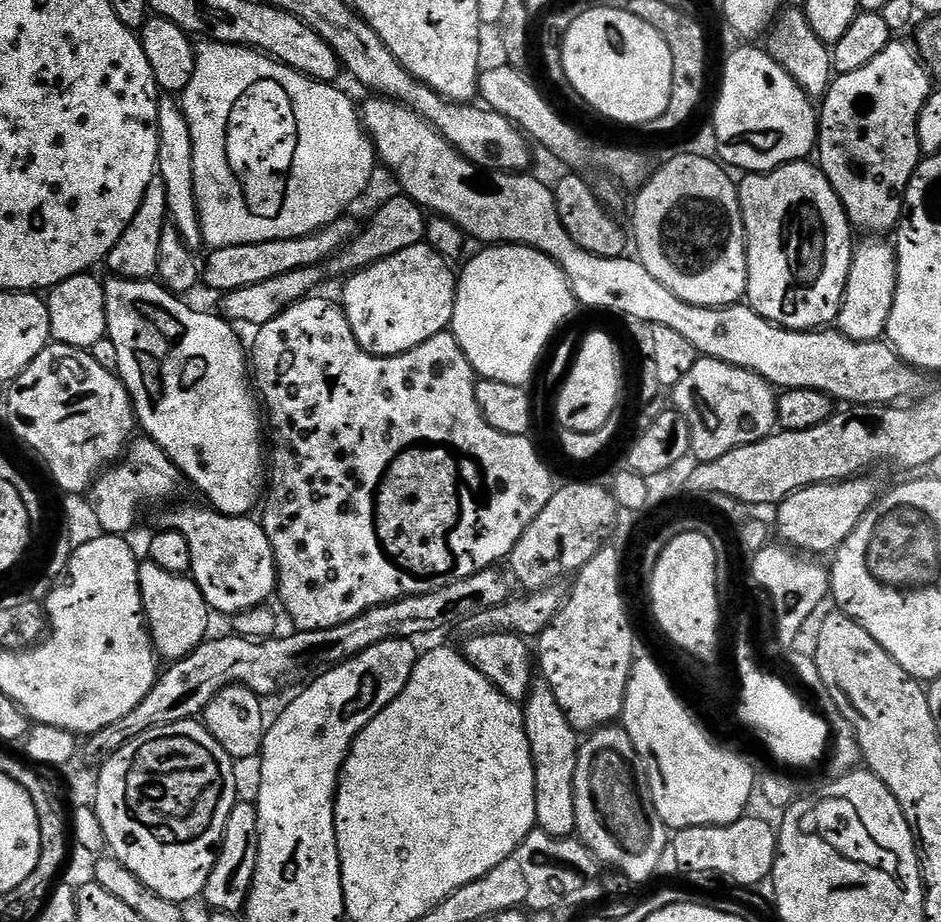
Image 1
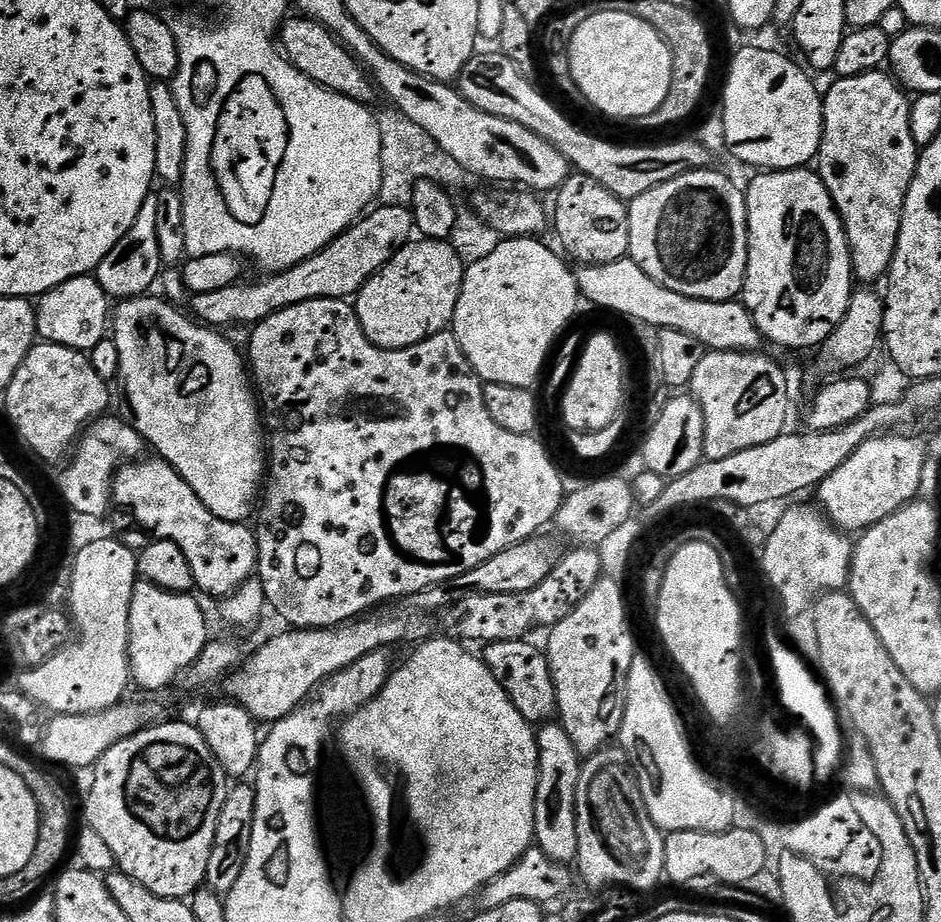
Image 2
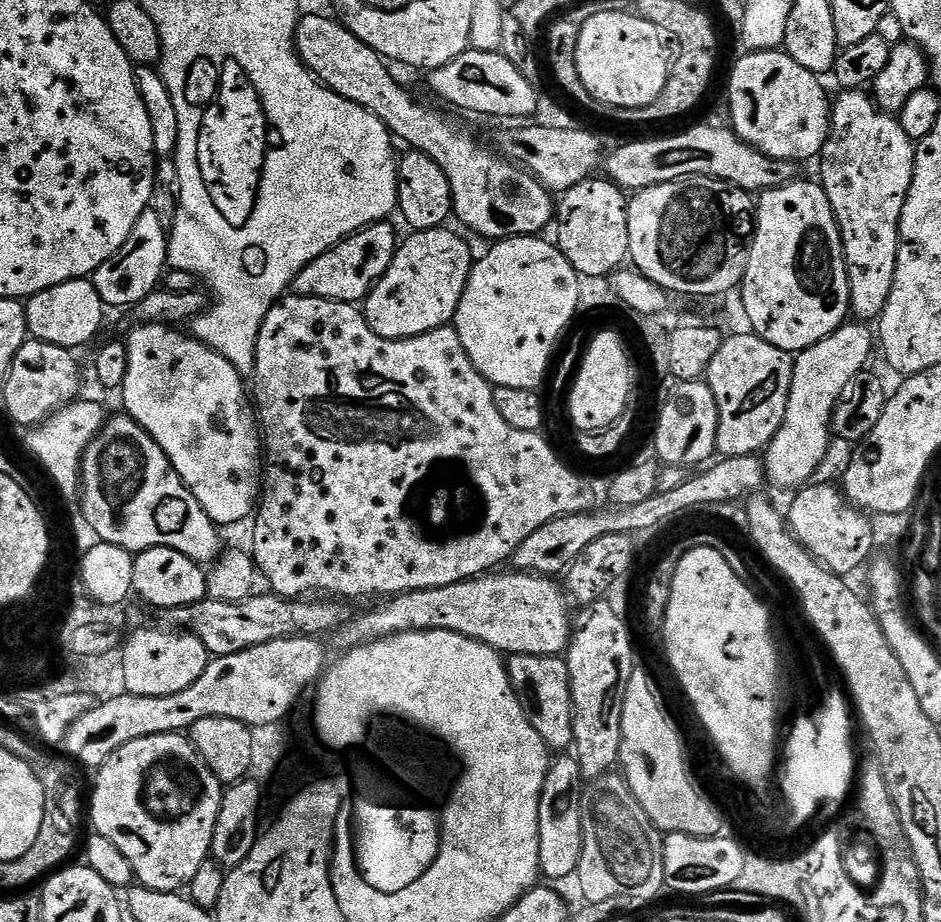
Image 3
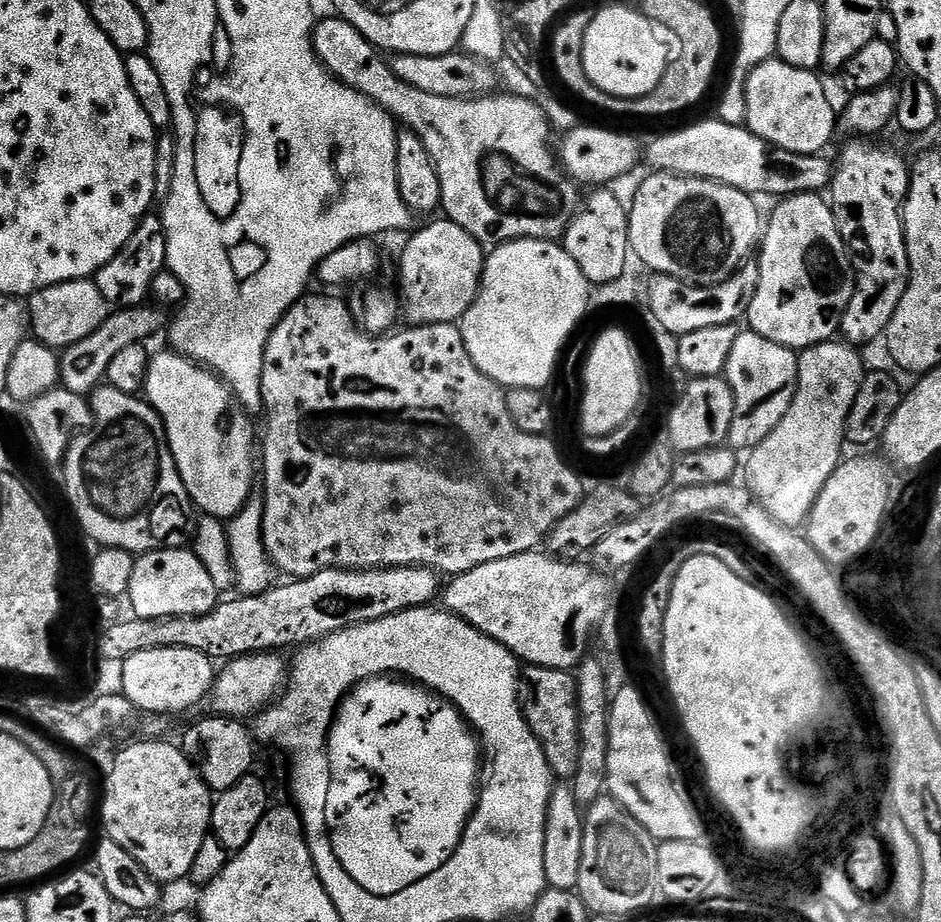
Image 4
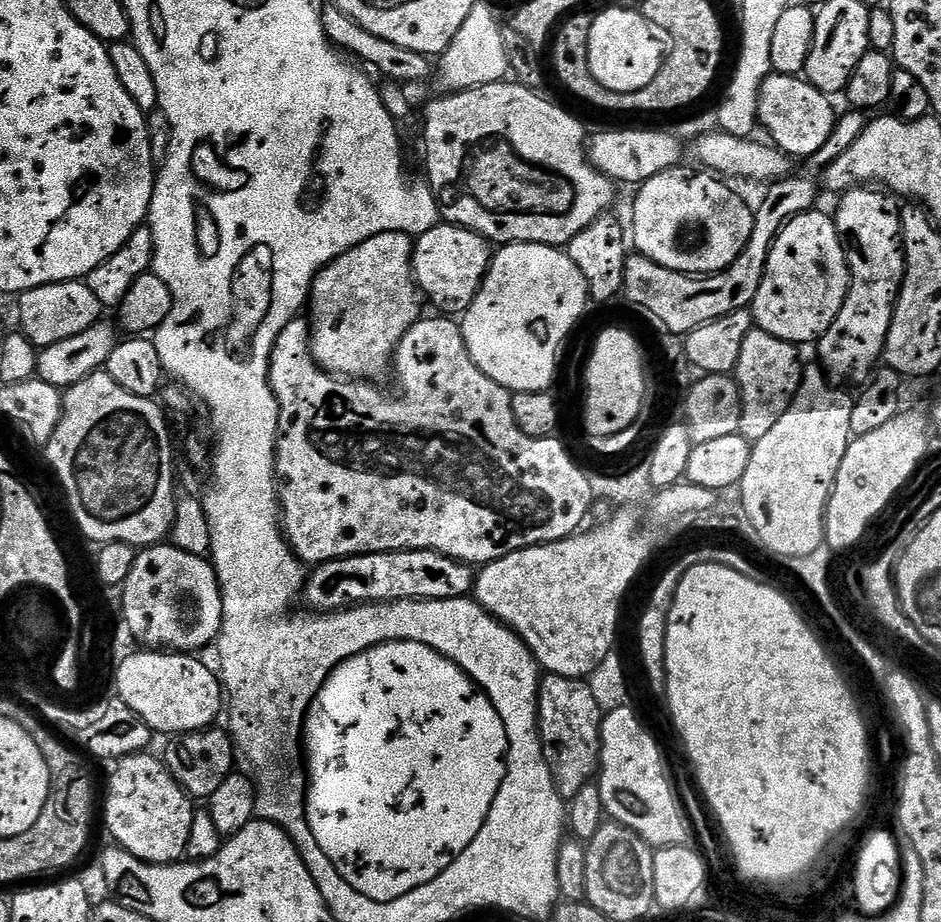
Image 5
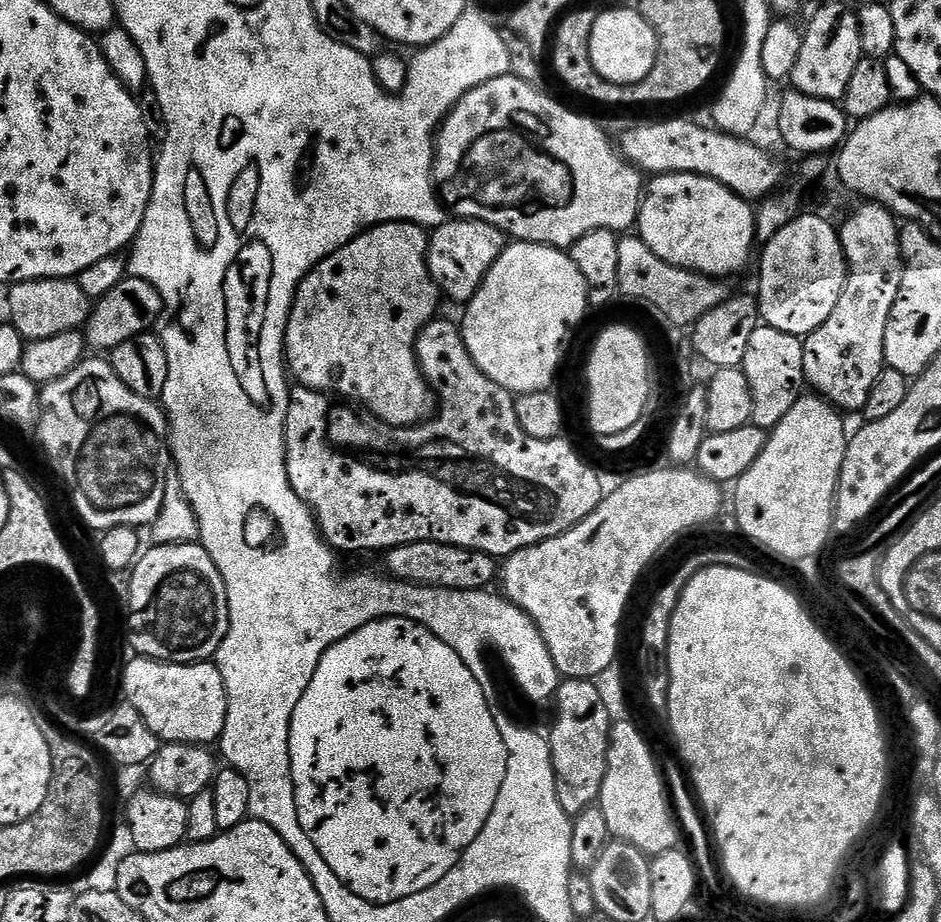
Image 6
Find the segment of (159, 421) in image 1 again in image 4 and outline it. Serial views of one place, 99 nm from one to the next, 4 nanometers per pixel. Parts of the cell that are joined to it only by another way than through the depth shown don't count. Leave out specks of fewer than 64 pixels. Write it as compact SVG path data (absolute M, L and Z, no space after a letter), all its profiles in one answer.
M175 350L167 351L160 352L157 356L155 353L149 359L148 372L144 375L143 399L151 411L153 408L160 415L160 424L164 427L163 439L166 441L167 455L170 460L170 455L172 455L172 460L176 463L173 464L174 471L182 478L189 501L195 507L197 504L201 508L200 512L205 516L212 516L221 522L231 521L250 498L248 490L252 486L252 478L248 436L244 433L243 426L232 417L234 400L230 395L228 385L207 367L189 360L188 357L180 355Z

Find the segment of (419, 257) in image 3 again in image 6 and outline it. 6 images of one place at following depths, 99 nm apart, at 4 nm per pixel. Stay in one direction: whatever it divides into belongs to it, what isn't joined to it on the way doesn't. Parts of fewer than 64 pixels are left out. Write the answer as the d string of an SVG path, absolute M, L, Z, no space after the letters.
M459 218L449 219L431 233L428 241L428 269L434 278L434 282L440 287L441 293L452 300L457 300L460 306L467 305L469 300L482 286L486 274L498 262L498 258L504 253L504 249L510 243L509 237L505 236L498 226L490 226L481 220L461 220Z

